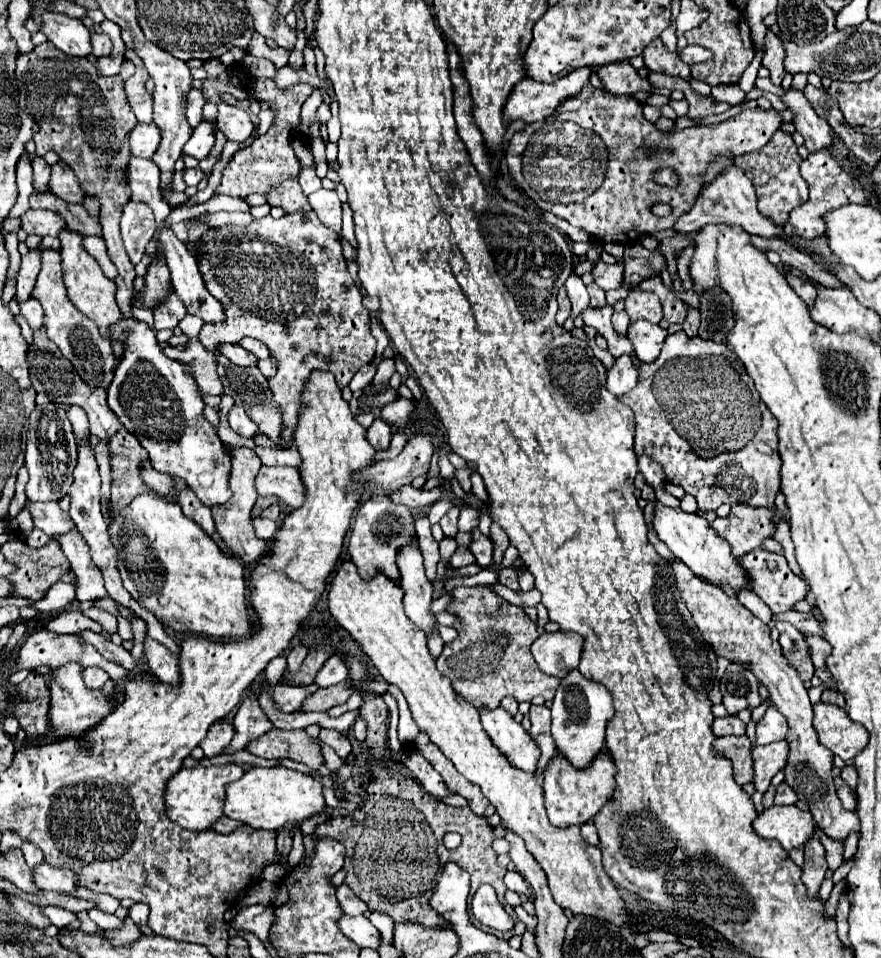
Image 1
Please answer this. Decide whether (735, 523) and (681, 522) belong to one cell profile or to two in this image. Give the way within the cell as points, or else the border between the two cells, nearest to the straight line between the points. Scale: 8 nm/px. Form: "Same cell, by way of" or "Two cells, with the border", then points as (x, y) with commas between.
Two cells, with the border (710, 524), (710, 528), (716, 531), (717, 537), (723, 538), (728, 542), (733, 557), (737, 559)

